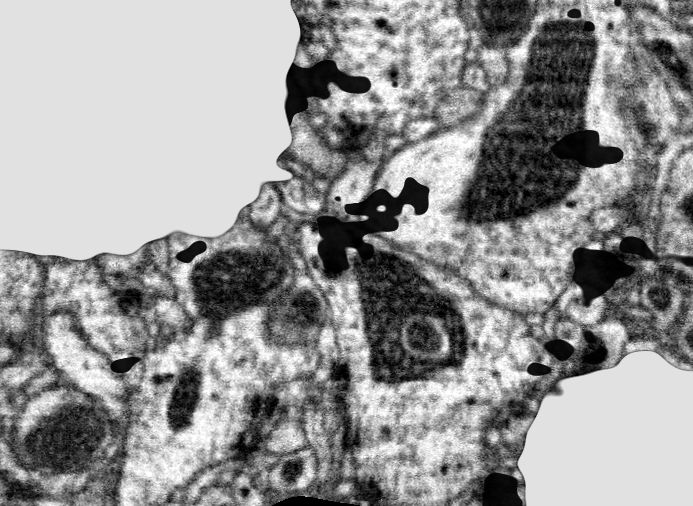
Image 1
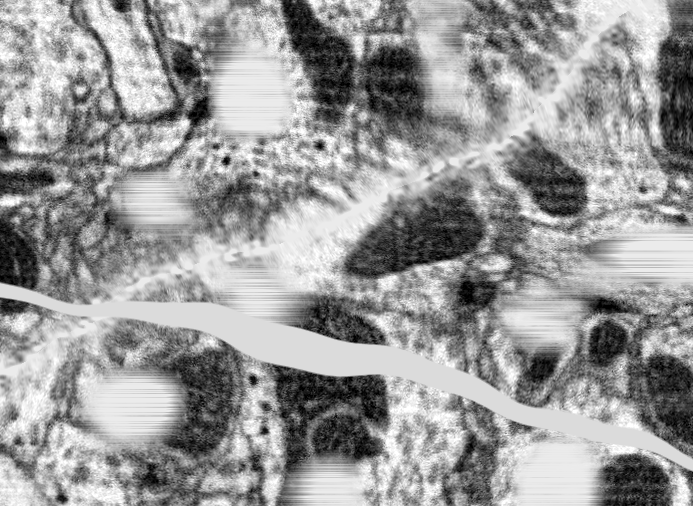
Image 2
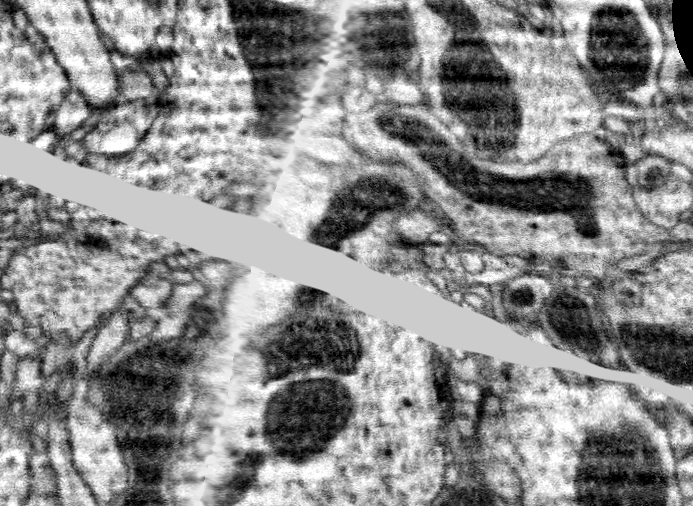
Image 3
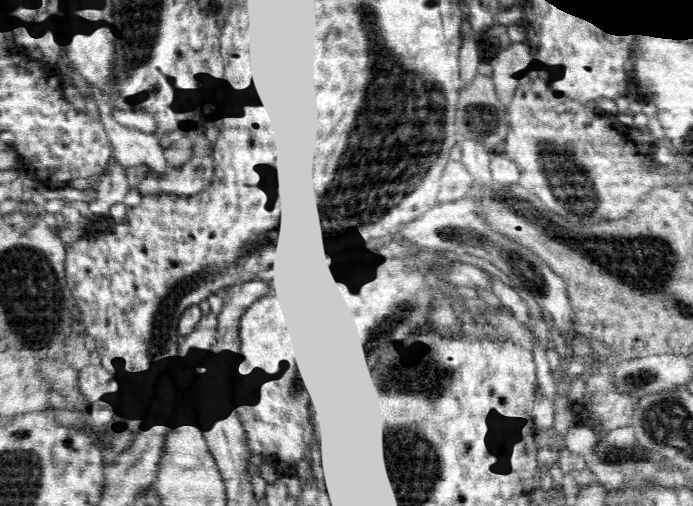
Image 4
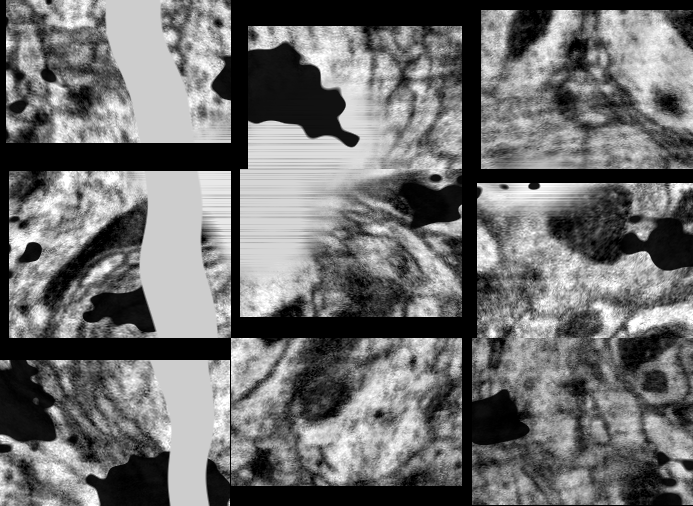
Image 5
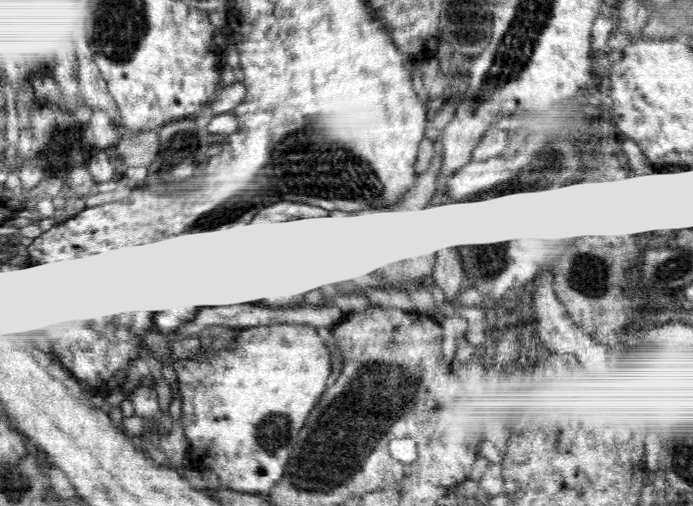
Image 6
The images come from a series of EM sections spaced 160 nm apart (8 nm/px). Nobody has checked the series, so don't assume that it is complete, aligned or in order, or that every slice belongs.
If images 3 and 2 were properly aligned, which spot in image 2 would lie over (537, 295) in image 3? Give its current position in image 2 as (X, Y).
(582, 343)

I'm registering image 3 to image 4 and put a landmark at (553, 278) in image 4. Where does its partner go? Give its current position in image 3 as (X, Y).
(452, 217)

